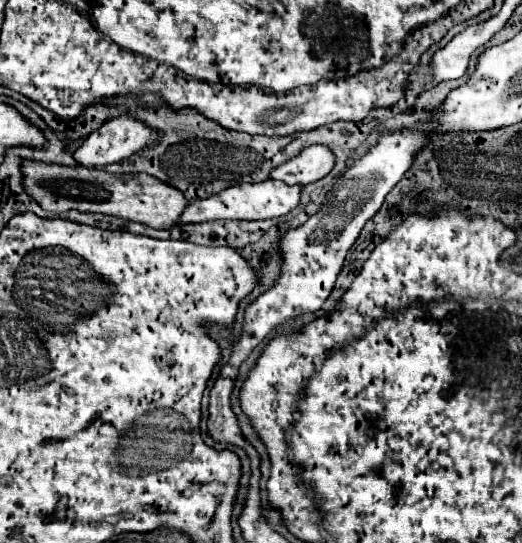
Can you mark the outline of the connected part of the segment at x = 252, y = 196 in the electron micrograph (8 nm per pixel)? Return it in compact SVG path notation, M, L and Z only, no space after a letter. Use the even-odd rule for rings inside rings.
M263 181L263 183L241 183L235 187L225 189L223 193L217 193L207 199L197 199L189 203L189 207L181 215L183 223L203 223L203 221L215 221L215 219L243 219L243 221L263 221L287 215L299 205L303 185L285 185L283 181Z

